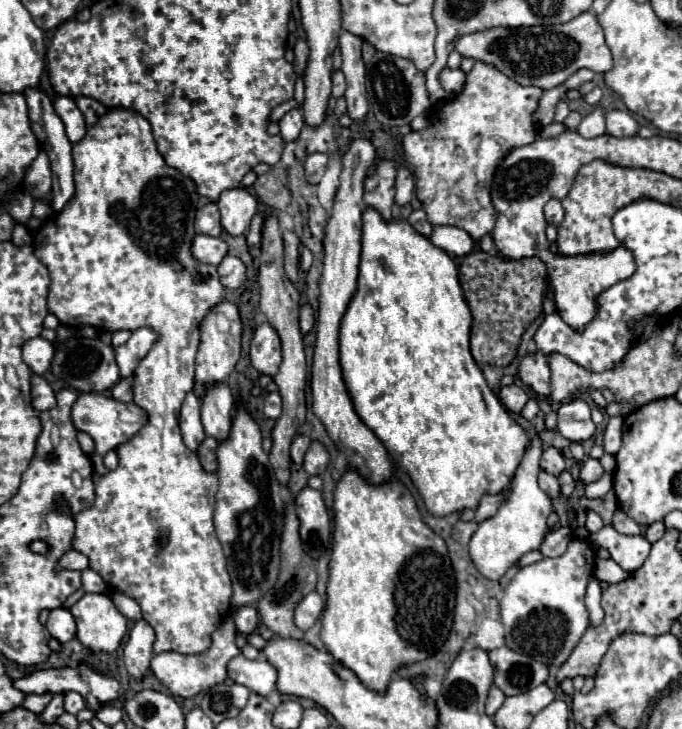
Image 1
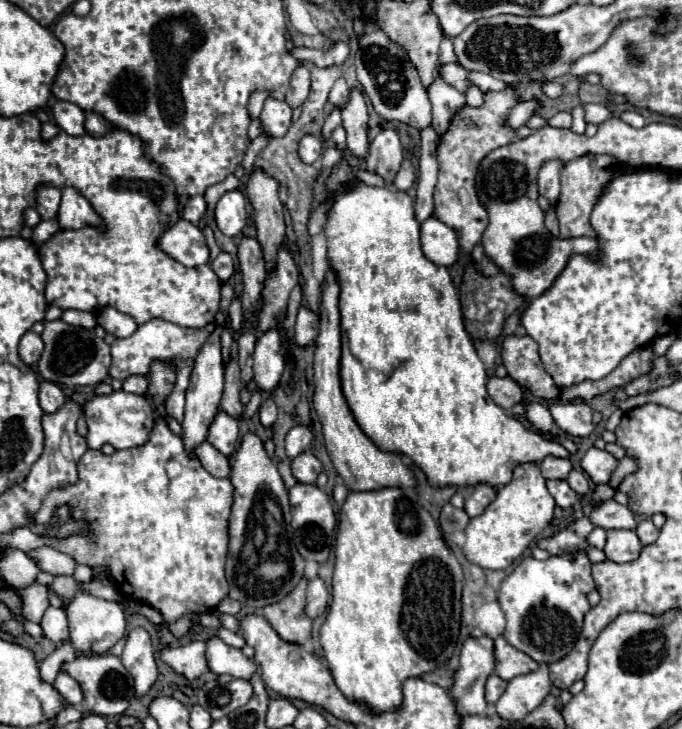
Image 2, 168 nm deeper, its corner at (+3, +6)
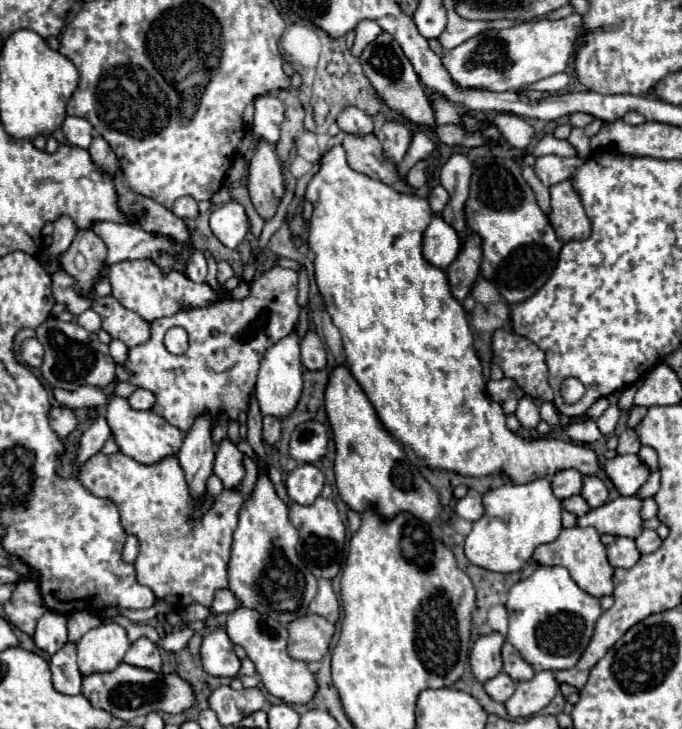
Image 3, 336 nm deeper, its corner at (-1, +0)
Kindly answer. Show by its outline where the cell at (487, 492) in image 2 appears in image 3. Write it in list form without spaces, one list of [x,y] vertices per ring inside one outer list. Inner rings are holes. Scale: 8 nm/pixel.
[[[468,490],[468,496],[458,500],[456,504],[456,514],[464,520],[476,522],[482,514],[484,514],[484,506],[482,506],[482,494],[478,494],[476,490]]]

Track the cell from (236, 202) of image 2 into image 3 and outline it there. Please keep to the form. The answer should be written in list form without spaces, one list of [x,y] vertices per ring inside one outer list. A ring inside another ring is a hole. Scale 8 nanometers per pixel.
[[[230,200],[216,208],[210,216],[210,228],[214,236],[228,248],[236,248],[248,234],[250,222],[244,212],[244,206]]]

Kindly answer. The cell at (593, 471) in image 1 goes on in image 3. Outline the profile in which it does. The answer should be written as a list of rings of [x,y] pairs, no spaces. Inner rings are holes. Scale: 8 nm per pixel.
[[[636,454],[616,456],[616,458],[606,460],[604,472],[608,474],[608,478],[612,480],[612,484],[622,496],[634,496],[636,490],[650,476],[650,470],[640,462]]]

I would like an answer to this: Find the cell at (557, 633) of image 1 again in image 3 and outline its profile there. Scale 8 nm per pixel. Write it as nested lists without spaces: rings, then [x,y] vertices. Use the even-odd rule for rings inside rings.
[[[538,566],[532,576],[516,582],[506,598],[510,628],[506,640],[536,670],[572,668],[586,650],[594,622],[600,618],[600,600],[576,586],[562,566]]]

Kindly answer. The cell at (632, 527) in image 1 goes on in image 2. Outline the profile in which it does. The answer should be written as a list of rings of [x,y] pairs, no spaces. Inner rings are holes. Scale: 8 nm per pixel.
[[[604,500],[598,504],[590,520],[594,526],[600,526],[604,530],[614,530],[614,528],[626,528],[626,530],[636,530],[636,518],[628,506],[618,504],[616,500]]]

